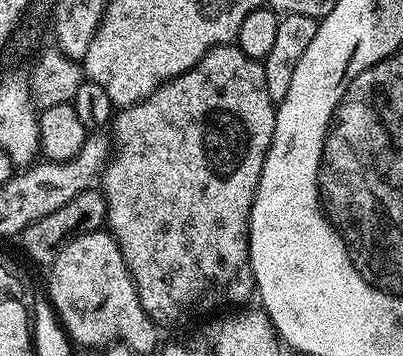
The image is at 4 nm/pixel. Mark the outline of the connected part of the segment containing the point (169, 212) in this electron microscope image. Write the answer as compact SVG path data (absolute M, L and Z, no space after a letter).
M236 43L217 45L194 68L179 74L174 80L159 85L147 99L132 104L130 108L120 109L116 113L111 124L115 151L109 163L105 165L103 173L107 228L117 239L117 245L123 254L123 262L127 262L127 270L137 283L137 293L143 310L158 325L177 324L180 320L195 315L196 312L209 312L212 308L237 306L245 302L240 300L254 295L253 271L249 262L249 211L253 205L253 195L257 189L259 174L263 170L263 162L267 158L267 150L273 141L276 117L275 102L267 94L264 63L243 54L243 50L237 47Z

